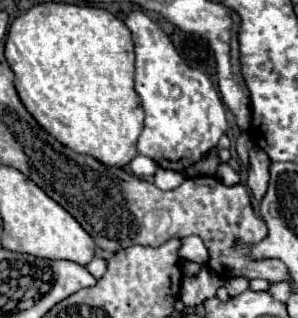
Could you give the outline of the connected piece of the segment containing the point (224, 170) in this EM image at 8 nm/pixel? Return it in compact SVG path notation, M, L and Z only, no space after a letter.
M220 165L216 171L216 177L224 183L224 185L236 185L240 181L238 173L230 167L230 165Z

